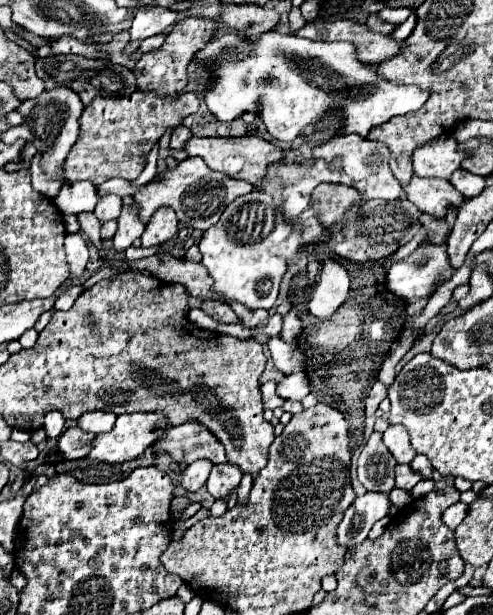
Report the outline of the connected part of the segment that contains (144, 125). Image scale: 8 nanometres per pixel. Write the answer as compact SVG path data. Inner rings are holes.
M135 91L129 97L113 99L113 97L95 97L79 119L81 133L69 151L63 173L67 181L91 181L95 187L111 177L123 177L127 181L135 181L139 173L145 169L147 153L159 143L165 133L175 131L183 119L199 109L197 93L181 93L173 99L159 97L153 91Z

